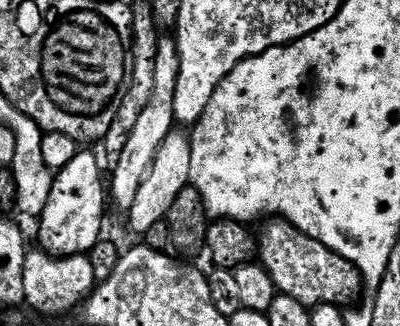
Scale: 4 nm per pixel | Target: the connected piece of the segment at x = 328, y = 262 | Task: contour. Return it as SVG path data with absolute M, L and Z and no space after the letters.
M272 218L258 232L258 260L276 284L277 293L292 296L315 310L321 304L345 306L362 292L360 271L334 250L322 246L314 238L302 234L288 220Z

